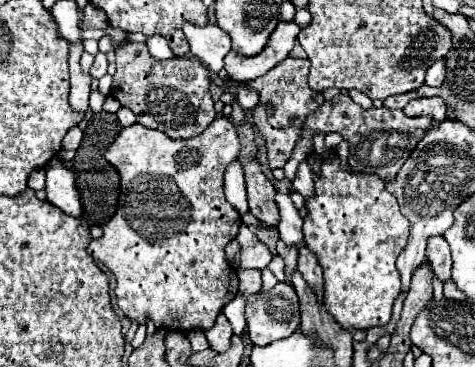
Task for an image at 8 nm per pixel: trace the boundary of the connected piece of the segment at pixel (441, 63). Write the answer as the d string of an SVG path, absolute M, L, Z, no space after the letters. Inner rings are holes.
M437 60L429 66L427 70L427 78L425 78L425 84L427 86L441 86L445 82L445 60Z

